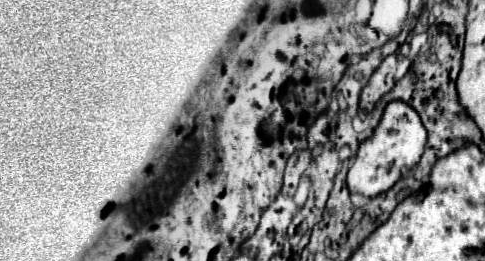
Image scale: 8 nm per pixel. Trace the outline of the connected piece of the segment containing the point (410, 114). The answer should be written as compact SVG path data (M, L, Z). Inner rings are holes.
M404 101L388 103L374 135L366 139L364 143L360 143L360 149L348 169L346 183L348 183L350 193L376 197L388 191L390 187L394 187L396 181L402 179L402 169L412 169L418 165L424 153L424 147L426 147L426 129L422 127L418 113Z

